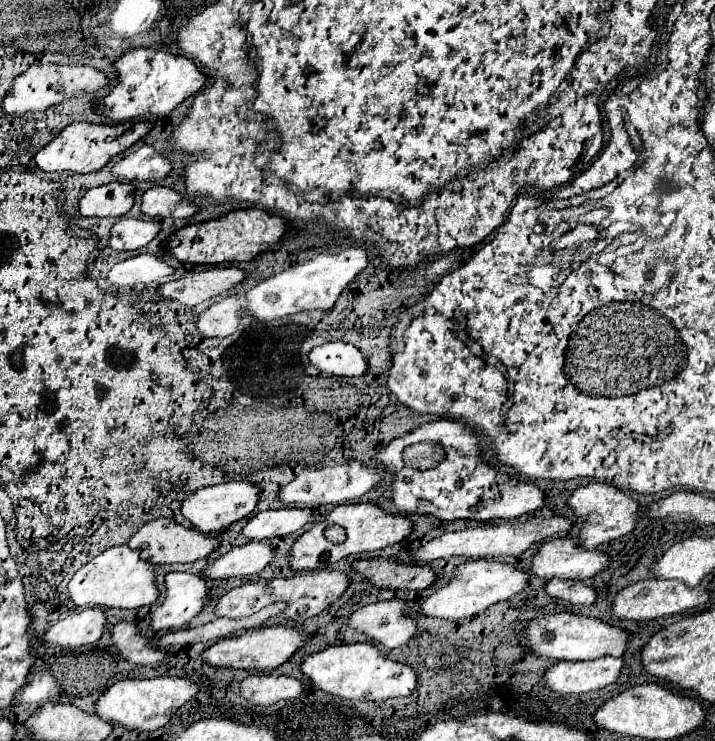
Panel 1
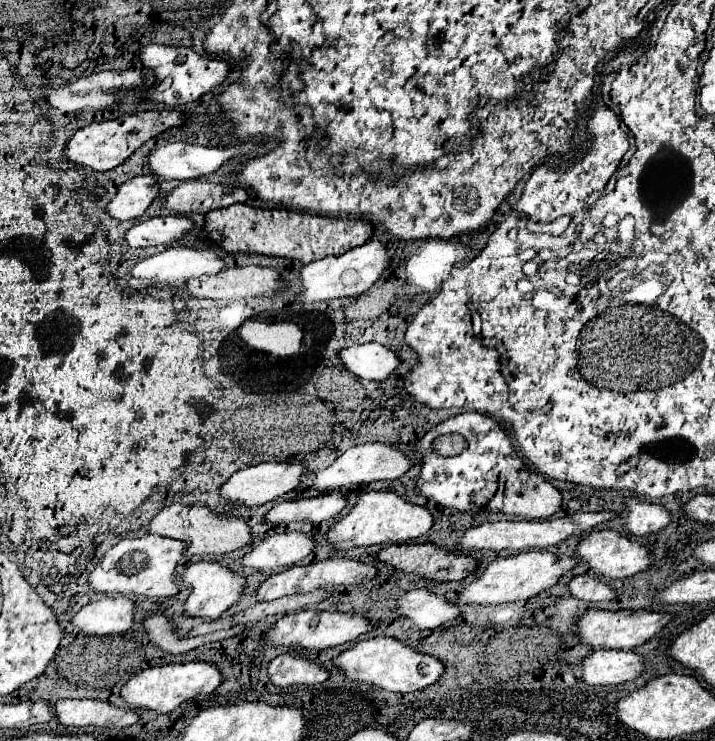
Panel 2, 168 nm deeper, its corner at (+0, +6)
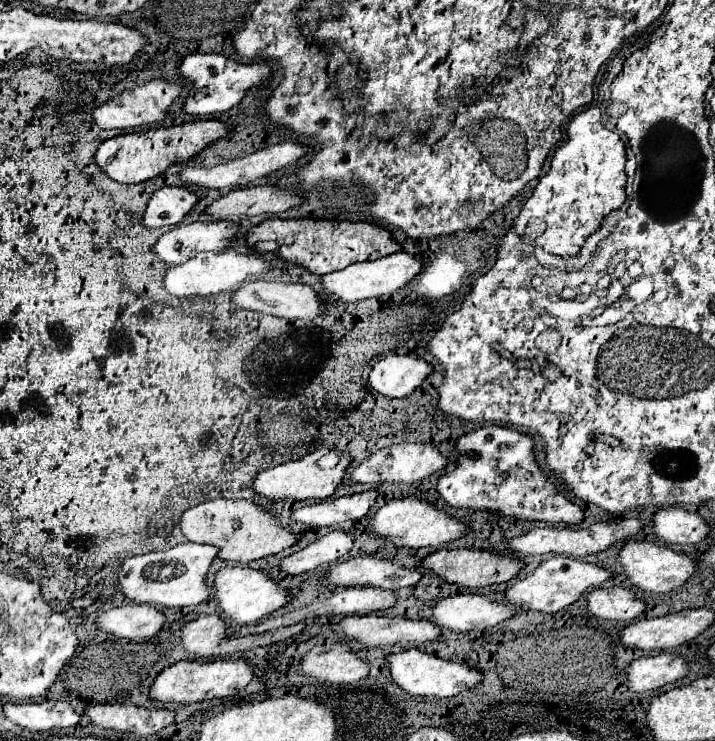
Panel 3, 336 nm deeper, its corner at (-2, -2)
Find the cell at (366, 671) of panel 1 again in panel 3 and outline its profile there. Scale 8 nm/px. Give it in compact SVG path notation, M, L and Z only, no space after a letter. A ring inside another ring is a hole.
M409 649L401 653L393 653L387 657L393 681L407 693L411 695L421 695L421 697L453 697L463 691L473 691L477 685L483 681L483 673L475 667L469 665L459 665L455 661L445 661L441 657L423 653L419 649Z

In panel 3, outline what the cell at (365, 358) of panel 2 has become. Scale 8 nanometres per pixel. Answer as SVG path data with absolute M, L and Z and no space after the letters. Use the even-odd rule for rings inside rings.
M385 355L375 363L369 383L387 397L409 397L433 373L433 367L411 355Z

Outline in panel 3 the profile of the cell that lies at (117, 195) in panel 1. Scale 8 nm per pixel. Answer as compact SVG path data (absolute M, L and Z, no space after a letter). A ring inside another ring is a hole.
M161 187L153 193L143 225L145 227L171 227L179 225L191 209L197 205L199 197L187 187Z

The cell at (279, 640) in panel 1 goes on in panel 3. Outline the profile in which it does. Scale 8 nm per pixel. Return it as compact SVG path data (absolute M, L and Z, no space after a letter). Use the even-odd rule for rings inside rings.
M363 615L345 617L339 623L341 631L353 639L353 645L387 647L395 643L427 643L441 639L441 627L431 621L413 621L403 617Z

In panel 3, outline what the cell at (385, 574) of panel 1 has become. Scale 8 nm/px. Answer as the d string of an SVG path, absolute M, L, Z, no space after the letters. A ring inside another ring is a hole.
M441 549L441 551L425 557L421 563L425 569L435 571L439 577L447 579L449 583L461 585L461 587L485 587L485 585L493 585L493 583L505 583L505 581L511 581L513 577L517 577L517 573L525 567L525 563L517 557L493 553L487 549L453 549L453 551Z

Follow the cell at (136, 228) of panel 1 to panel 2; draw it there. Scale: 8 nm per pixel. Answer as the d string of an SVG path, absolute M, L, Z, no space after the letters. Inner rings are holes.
M151 217L141 223L135 223L127 233L125 241L129 247L151 247L151 245L167 245L181 239L193 221L187 217Z

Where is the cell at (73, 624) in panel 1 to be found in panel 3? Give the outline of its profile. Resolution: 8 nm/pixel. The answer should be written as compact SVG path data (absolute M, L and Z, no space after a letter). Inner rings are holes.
M125 605L105 611L97 619L99 627L111 635L125 639L151 639L161 633L165 625L163 611L153 605Z

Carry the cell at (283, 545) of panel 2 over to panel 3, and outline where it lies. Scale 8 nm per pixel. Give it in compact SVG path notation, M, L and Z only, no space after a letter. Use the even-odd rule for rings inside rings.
M331 531L325 537L317 539L315 543L307 545L303 551L285 557L279 565L279 569L285 573L291 573L291 575L313 571L317 567L335 563L339 557L347 555L351 551L351 547L353 547L353 535L351 533Z

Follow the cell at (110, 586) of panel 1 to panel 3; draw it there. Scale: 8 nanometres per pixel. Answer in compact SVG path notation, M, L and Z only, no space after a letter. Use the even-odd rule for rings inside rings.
M181 543L169 551L155 551L139 557L129 557L119 571L119 587L125 597L137 603L153 603L157 607L187 607L199 605L211 593L207 587L207 573L211 563L217 559L219 549L213 545Z

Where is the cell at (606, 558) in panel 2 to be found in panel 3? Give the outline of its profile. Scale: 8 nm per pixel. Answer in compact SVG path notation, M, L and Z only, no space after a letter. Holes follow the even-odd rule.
M627 541L625 549L619 555L619 563L625 567L625 575L629 583L651 593L669 593L681 587L685 581L689 581L697 571L697 563L689 555L677 553L665 545L657 545L649 541Z

